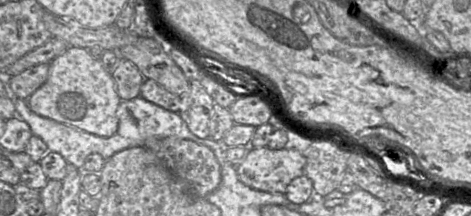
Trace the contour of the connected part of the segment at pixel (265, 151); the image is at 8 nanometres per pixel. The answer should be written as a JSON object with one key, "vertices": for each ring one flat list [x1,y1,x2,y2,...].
{"vertices":[[289,144,283,149,248,146,248,152,236,170,239,179,254,189,285,193,289,183,304,173,305,164,300,145]]}

